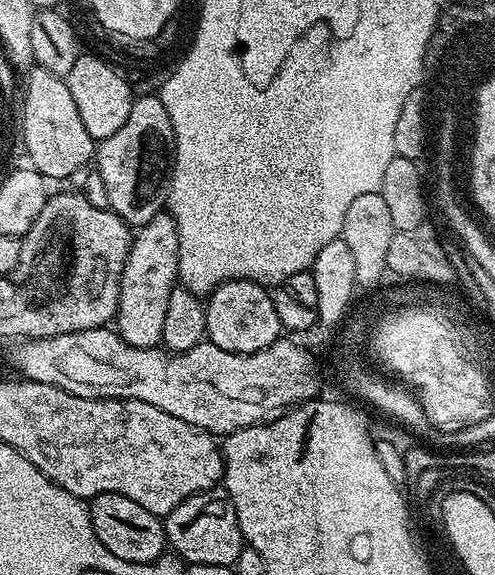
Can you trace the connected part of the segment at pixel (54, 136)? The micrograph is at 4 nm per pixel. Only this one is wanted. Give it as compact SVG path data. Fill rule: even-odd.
M34 66L24 76L25 79L25 104L21 107L21 135L25 138L25 151L29 154L28 162L33 170L46 177L52 175L73 175L85 162L92 160L95 155L95 140L79 118L79 108L71 97L71 89L64 78L55 73L47 73L47 69Z

